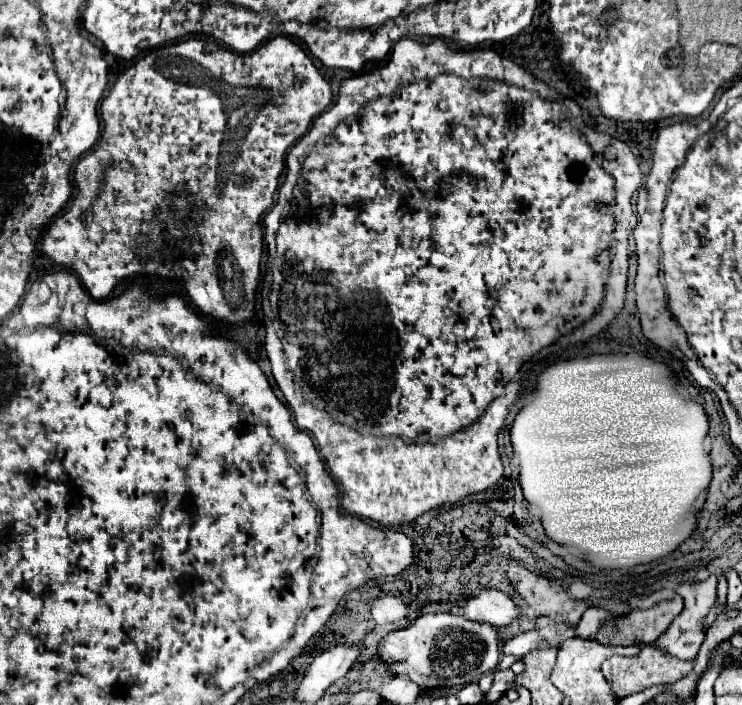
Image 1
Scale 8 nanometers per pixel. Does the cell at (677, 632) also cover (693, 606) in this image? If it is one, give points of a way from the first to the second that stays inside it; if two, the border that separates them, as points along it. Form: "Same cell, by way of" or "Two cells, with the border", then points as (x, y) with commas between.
Same cell, by way of (674, 629)

